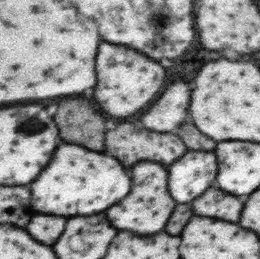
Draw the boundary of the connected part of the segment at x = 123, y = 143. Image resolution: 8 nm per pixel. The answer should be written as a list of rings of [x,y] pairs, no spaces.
[[[118,124],[108,132],[108,156],[124,160],[132,166],[140,160],[156,160],[160,164],[172,164],[186,152],[186,146],[174,134],[158,134],[150,130],[138,130],[132,124]]]

